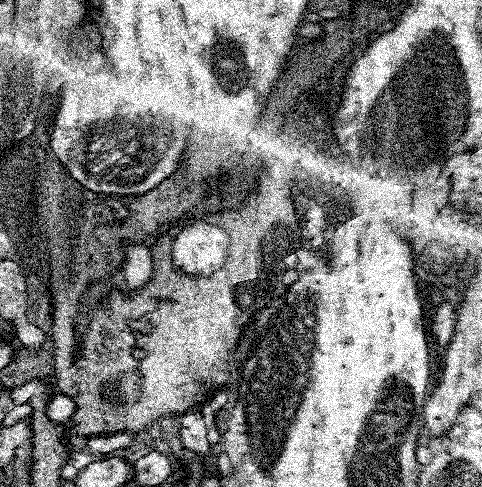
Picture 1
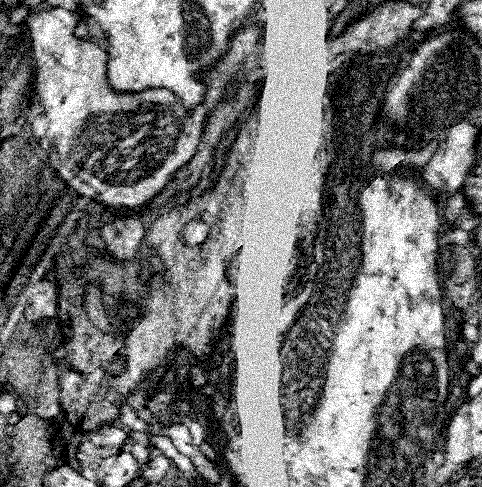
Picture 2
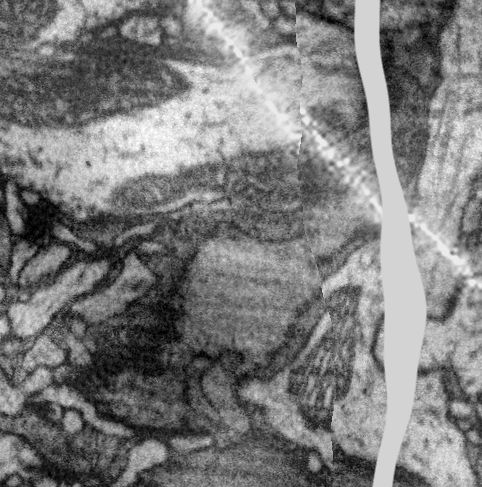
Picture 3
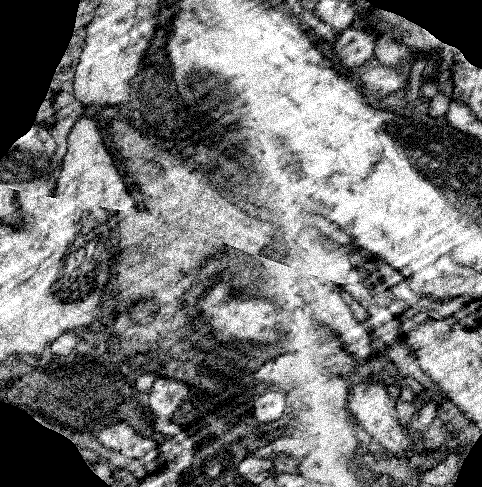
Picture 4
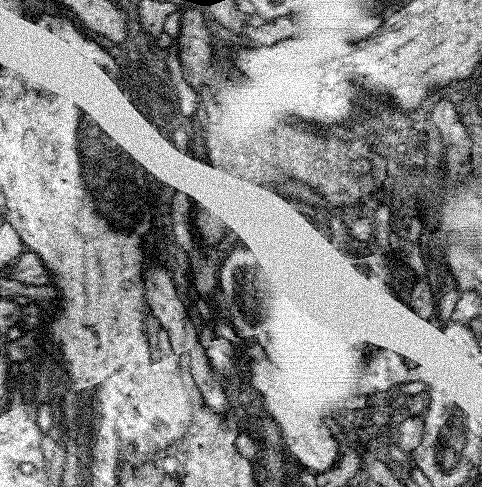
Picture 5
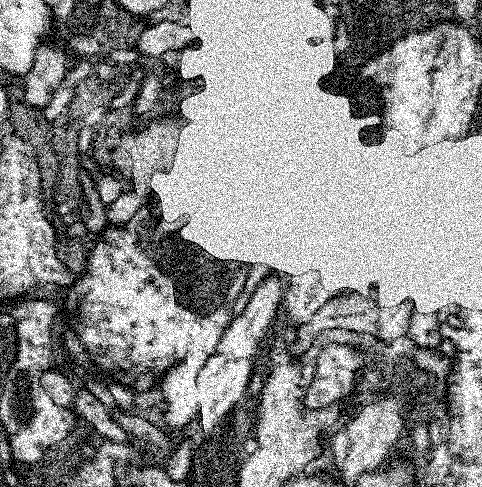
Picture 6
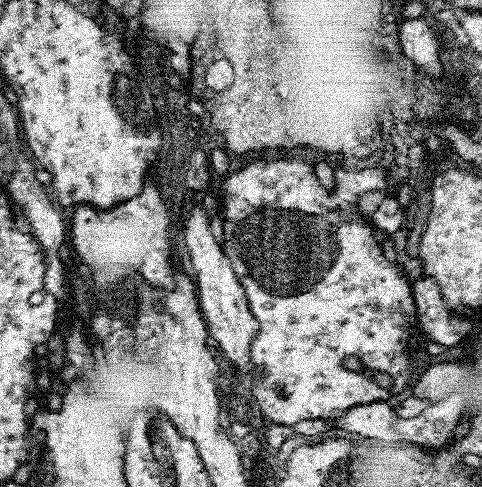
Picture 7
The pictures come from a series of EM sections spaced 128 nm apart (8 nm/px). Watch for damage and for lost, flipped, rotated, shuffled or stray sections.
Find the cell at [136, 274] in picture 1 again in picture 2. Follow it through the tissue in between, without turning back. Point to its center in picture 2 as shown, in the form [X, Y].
[122, 239]

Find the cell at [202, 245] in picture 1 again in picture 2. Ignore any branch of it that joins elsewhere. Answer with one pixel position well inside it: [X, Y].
[195, 233]

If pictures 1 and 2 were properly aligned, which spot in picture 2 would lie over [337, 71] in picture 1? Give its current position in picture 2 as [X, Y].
[359, 66]

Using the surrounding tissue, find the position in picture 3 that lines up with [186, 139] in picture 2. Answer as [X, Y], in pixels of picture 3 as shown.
[326, 329]

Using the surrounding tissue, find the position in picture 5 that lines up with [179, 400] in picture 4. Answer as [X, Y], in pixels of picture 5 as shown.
[435, 265]

